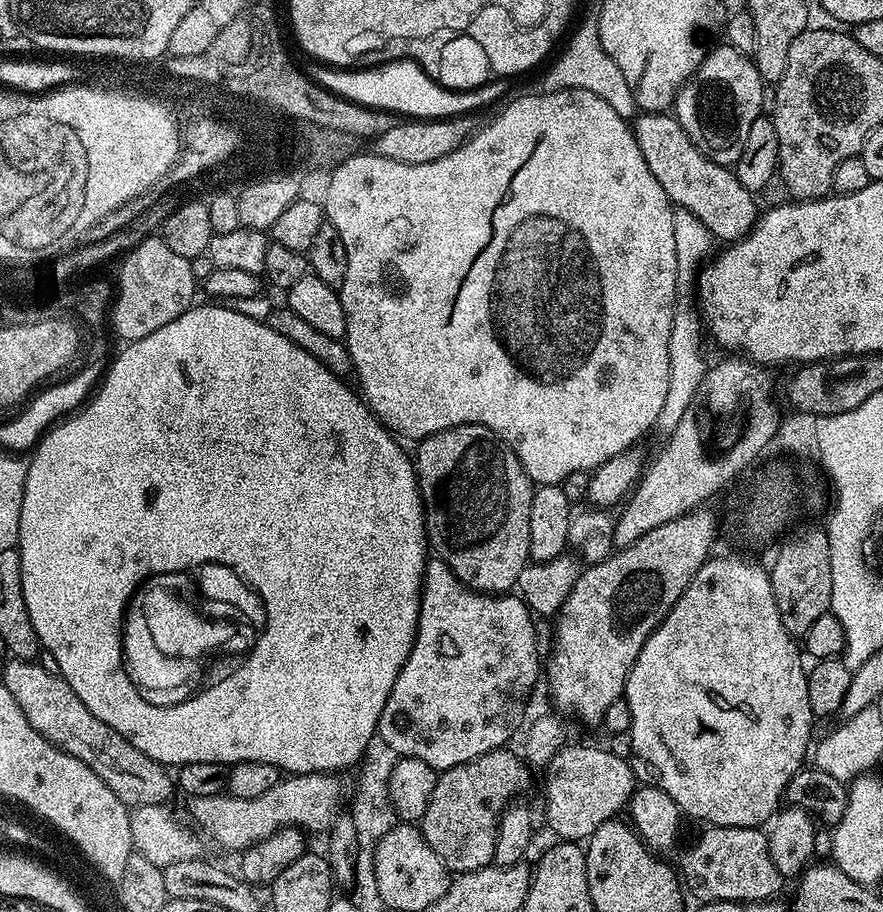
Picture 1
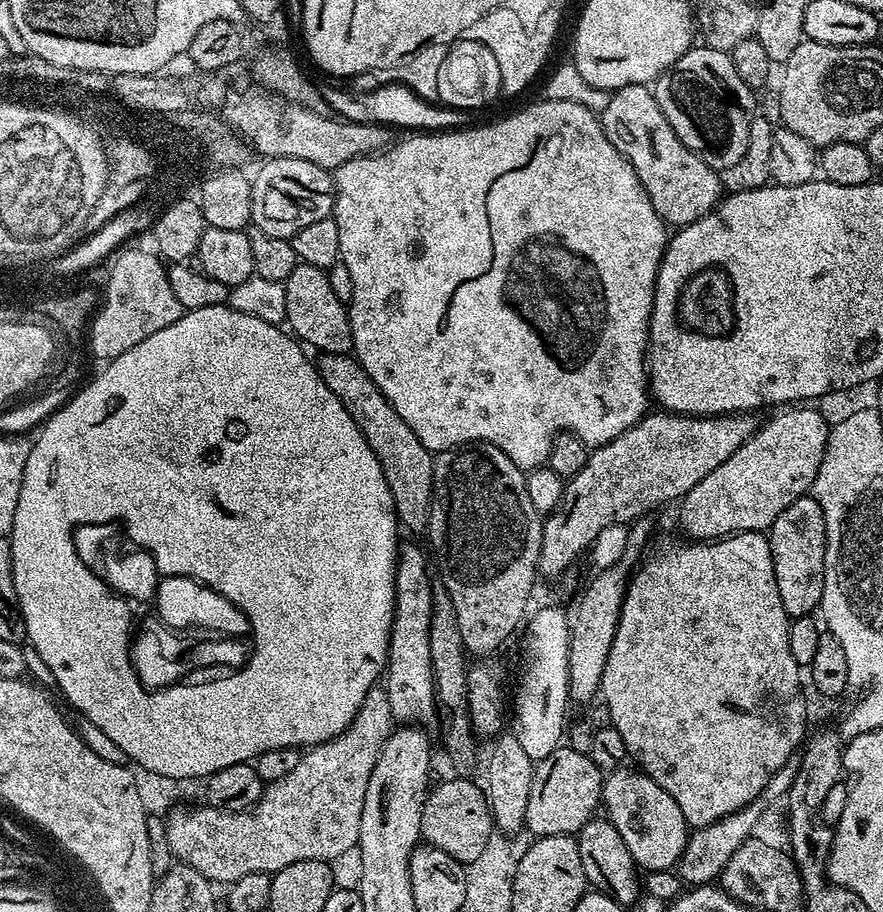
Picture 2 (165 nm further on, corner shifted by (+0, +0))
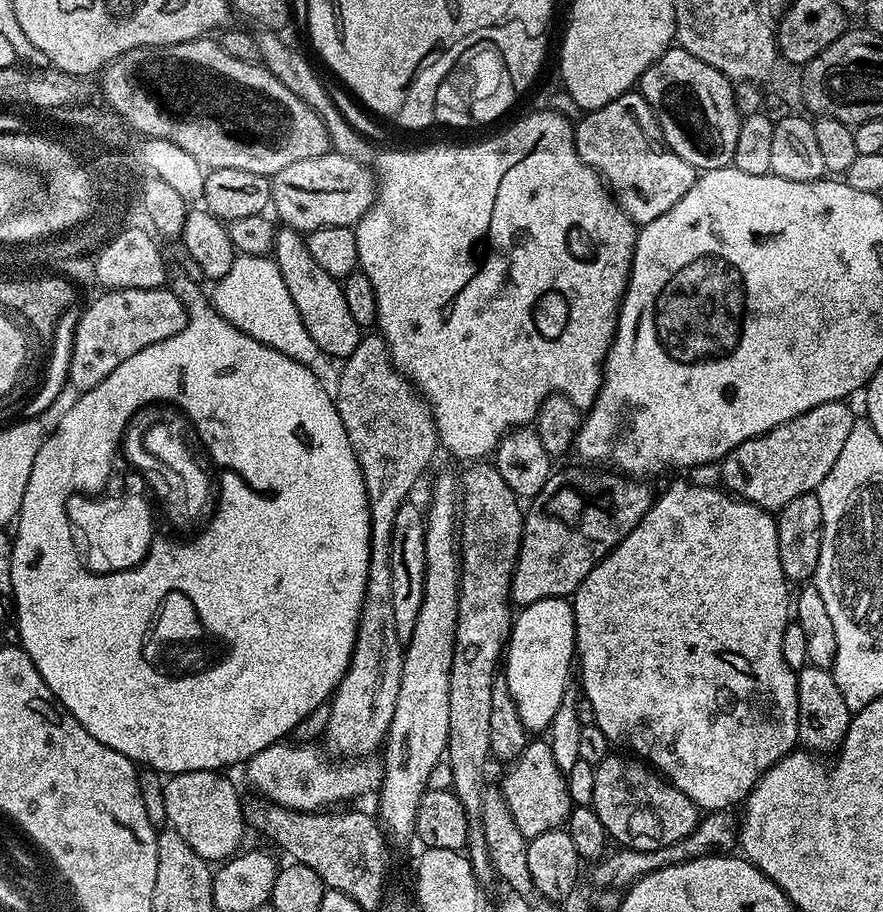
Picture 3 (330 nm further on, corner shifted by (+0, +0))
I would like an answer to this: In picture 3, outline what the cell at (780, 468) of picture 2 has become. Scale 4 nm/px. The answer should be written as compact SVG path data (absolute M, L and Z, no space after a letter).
M842 400L826 402L822 406L814 406L806 410L798 418L790 422L780 424L774 430L770 430L764 436L755 436L746 442L742 442L734 451L725 456L719 465L720 476L723 487L731 492L733 496L741 500L749 500L752 504L757 504L759 508L769 510L779 510L786 506L786 502L794 502L807 492L815 492L819 488L822 478L830 474L830 469L834 467L834 462L838 462L838 453L842 450L842 445L846 443L852 429L854 413L848 409L849 405Z

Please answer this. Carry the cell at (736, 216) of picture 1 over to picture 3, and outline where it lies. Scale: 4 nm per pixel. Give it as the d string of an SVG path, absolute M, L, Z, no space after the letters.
M639 91L623 92L618 98L606 102L606 106L585 111L582 119L575 125L574 131L576 149L582 162L600 173L608 186L608 191L616 197L620 209L637 226L654 222L654 218L666 214L666 210L670 210L670 206L674 206L674 202L678 202L678 198L682 198L682 194L686 194L686 190L694 186L698 175L697 169L692 168L690 162L682 162L678 154L668 149L668 143L664 141L664 131L660 129L658 118L654 110L650 110L646 98L640 95Z

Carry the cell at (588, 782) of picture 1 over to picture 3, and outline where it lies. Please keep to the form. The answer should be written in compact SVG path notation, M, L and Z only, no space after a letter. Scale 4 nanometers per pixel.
M529 739L522 754L511 761L509 768L512 769L504 776L502 791L510 806L510 814L514 814L514 822L518 822L518 830L522 830L524 836L531 838L561 827L567 821L574 801L568 793L568 784L564 781L567 780L565 773L560 771L558 762L554 762L554 754L547 739Z

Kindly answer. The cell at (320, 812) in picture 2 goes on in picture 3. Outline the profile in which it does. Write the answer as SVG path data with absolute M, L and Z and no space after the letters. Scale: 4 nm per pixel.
M379 334L361 335L354 354L343 361L340 377L334 387L336 409L346 426L354 458L362 470L366 482L366 498L370 510L370 562L366 570L366 594L362 602L360 625L348 669L330 701L330 726L324 731L323 739L328 740L327 751L336 758L368 758L383 745L390 722L394 718L394 705L398 703L398 686L402 686L402 662L405 645L394 630L394 518L398 510L409 499L412 487L428 468L428 463L438 452L436 423L432 410L423 396L419 395L412 382L392 366L388 344Z

